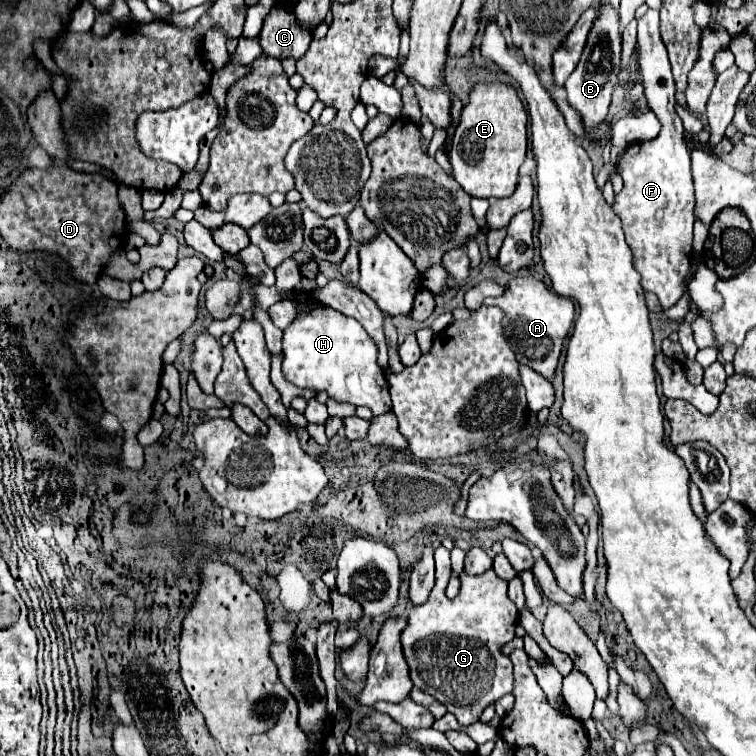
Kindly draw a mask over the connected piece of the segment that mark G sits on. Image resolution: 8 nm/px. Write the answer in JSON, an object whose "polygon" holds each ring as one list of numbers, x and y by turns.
{"polygon":[[435,550,435,586,425,604,411,604,407,626,401,632,401,646,409,664,413,686,439,700,461,726,479,720,485,706,511,692,511,660,501,652,515,638,517,608,507,596,507,582,493,569,481,576,461,574,461,590,449,600,445,588,451,576,449,550]]}

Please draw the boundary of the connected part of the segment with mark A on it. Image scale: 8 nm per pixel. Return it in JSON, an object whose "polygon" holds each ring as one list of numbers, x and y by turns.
{"polygon":[[517,276,509,282,509,288,505,290,503,296,485,298,483,304,499,306,505,312,503,328,507,334,507,342,517,356,517,362,533,368,547,380,553,380,563,350,563,342,573,324,575,316,573,302,567,298,559,298,553,290,549,290,543,284,543,280,537,280,533,276]]}

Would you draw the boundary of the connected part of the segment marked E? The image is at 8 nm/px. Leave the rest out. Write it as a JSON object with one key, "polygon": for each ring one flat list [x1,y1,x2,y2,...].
{"polygon":[[475,84,469,104,461,112,461,122,453,136,449,162,453,178,475,198,507,198,515,192,517,172,527,152,527,112,517,92,509,84]]}

